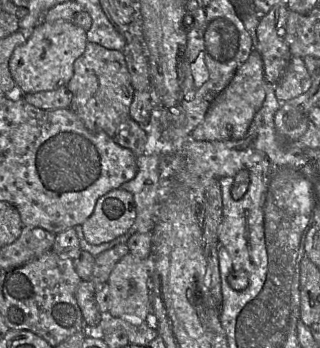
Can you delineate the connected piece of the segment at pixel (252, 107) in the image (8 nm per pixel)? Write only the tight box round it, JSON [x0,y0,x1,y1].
[190,50,266,141]

